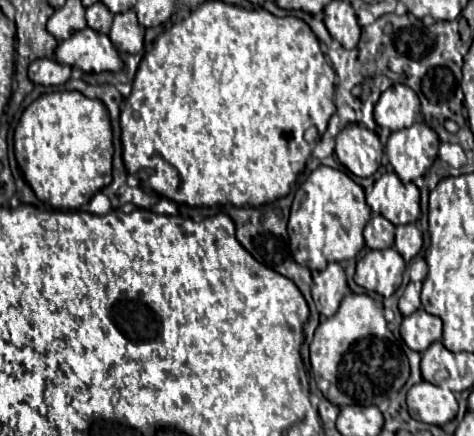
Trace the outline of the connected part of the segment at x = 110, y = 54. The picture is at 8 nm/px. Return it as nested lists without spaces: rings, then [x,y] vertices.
[[[90,27],[76,31],[76,35],[58,43],[56,61],[66,63],[74,69],[82,69],[84,73],[116,73],[124,67],[108,35],[98,33]]]

